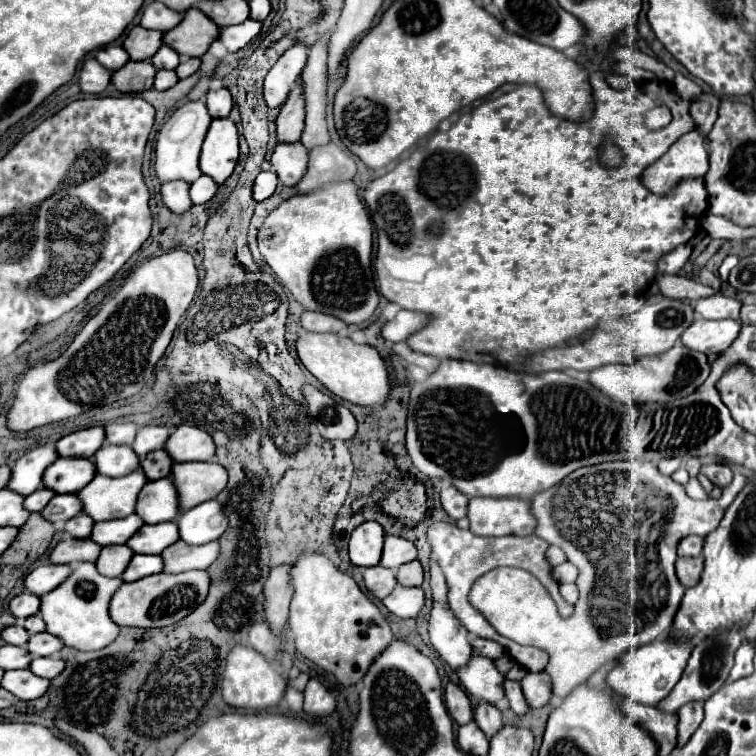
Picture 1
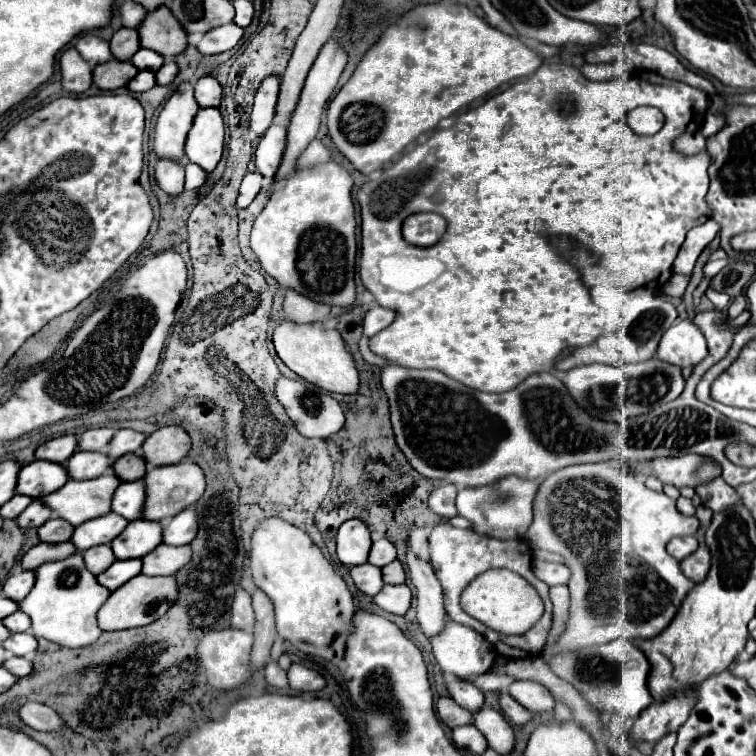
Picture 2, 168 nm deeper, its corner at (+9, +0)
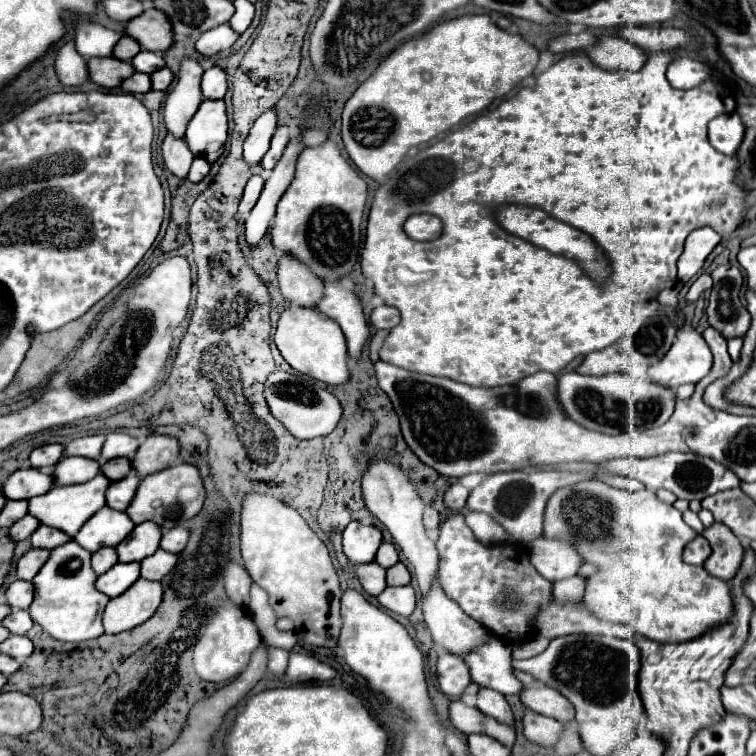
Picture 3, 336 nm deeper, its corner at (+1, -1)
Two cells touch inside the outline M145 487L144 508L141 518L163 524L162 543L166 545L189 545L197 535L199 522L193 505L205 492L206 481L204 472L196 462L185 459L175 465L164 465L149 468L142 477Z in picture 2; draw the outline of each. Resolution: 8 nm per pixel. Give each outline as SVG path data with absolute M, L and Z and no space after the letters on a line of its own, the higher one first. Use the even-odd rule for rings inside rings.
M189 459L182 460L175 465L149 468L141 481L145 487L144 508L141 508L141 518L161 523L173 519L184 509L193 508L206 488L204 472L196 462Z
M193 508L184 509L162 524L162 543L173 546L189 545L199 528L197 514Z

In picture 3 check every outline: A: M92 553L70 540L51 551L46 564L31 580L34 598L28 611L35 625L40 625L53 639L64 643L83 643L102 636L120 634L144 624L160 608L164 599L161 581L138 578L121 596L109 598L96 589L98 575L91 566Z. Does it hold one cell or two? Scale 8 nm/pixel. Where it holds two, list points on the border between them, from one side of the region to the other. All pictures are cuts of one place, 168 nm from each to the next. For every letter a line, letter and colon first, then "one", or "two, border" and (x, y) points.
A: two, border (111, 598), (101, 615), (105, 633)

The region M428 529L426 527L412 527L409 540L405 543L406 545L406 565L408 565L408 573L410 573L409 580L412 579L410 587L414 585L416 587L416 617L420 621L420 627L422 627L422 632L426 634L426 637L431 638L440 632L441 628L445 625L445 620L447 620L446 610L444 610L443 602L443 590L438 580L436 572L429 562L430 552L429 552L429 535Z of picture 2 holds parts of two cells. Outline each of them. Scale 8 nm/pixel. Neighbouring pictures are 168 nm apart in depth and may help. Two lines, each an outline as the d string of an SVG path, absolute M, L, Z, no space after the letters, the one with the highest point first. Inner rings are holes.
M414 526L410 531L408 541L411 543L413 552L419 556L419 559L430 559L428 534L428 529L426 529L426 527Z
M409 541L405 545L409 580L412 579L410 587L416 587L416 617L420 621L422 632L431 638L440 632L447 620L442 586L429 560L419 559Z

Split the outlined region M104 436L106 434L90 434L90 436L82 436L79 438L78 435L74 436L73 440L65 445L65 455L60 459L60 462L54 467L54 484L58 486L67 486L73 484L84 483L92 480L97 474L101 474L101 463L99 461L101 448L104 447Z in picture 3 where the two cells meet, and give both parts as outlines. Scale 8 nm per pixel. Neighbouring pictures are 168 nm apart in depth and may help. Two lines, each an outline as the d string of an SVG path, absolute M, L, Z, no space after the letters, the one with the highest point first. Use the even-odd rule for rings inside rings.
M90 434L90 436L82 436L82 438L79 438L78 435L74 436L73 440L65 445L65 456L83 456L88 459L99 460L101 448L104 447L104 436L106 434Z
M65 456L54 467L54 484L67 486L84 483L101 474L99 460L88 459L83 456Z

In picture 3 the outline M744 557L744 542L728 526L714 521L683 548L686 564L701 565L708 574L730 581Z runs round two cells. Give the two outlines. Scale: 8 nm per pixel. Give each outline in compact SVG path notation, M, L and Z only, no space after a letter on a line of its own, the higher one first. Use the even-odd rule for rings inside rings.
M714 521L709 528L701 532L710 543L712 552L701 566L716 578L730 581L744 557L744 542L730 531L728 526Z
M697 535L683 548L682 559L686 564L701 565L711 552L708 540L704 536Z

